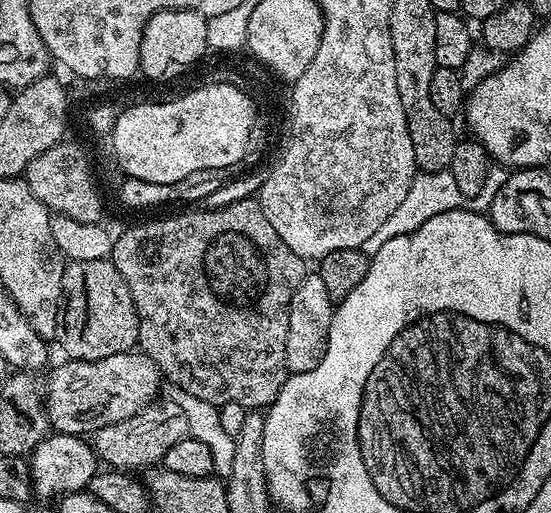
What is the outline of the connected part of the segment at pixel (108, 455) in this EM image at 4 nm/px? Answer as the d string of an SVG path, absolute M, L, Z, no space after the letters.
M157 401L150 407L143 407L138 413L114 425L106 425L94 432L96 454L104 459L112 469L136 469L132 467L151 468L159 464L170 445L178 445L178 441L189 438L186 425L186 413L178 409L176 403Z

